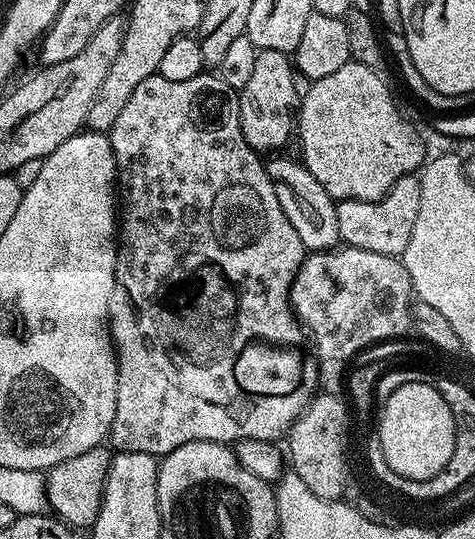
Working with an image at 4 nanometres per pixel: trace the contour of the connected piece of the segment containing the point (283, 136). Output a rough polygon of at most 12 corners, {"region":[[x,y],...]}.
{"region":[[261,50],[238,91],[256,152],[292,141],[301,90],[293,62]]}

